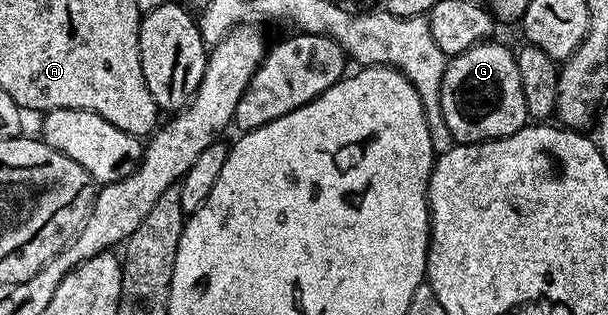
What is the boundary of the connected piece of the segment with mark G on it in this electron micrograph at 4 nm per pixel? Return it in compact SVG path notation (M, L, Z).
M494 41L477 42L472 48L453 55L446 63L444 80L440 84L440 108L444 112L444 124L448 124L455 143L490 142L493 138L512 136L527 125L528 117L523 89L520 88L515 51Z

